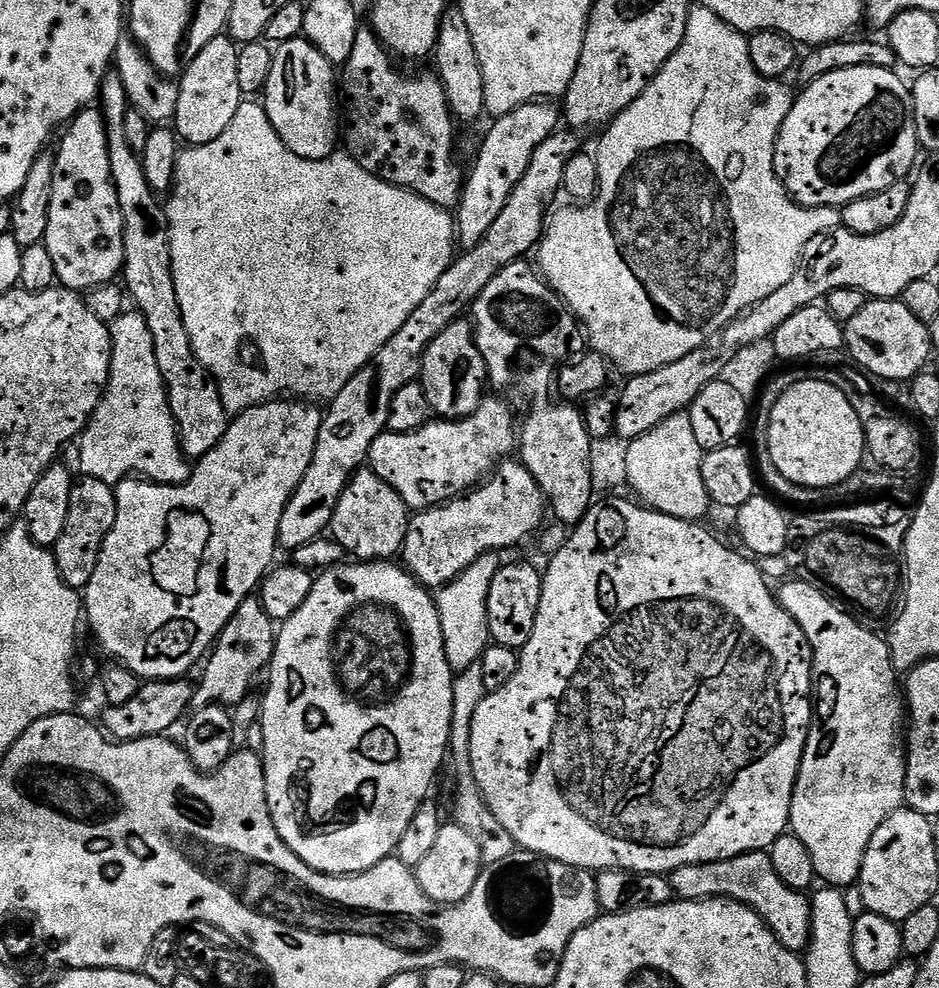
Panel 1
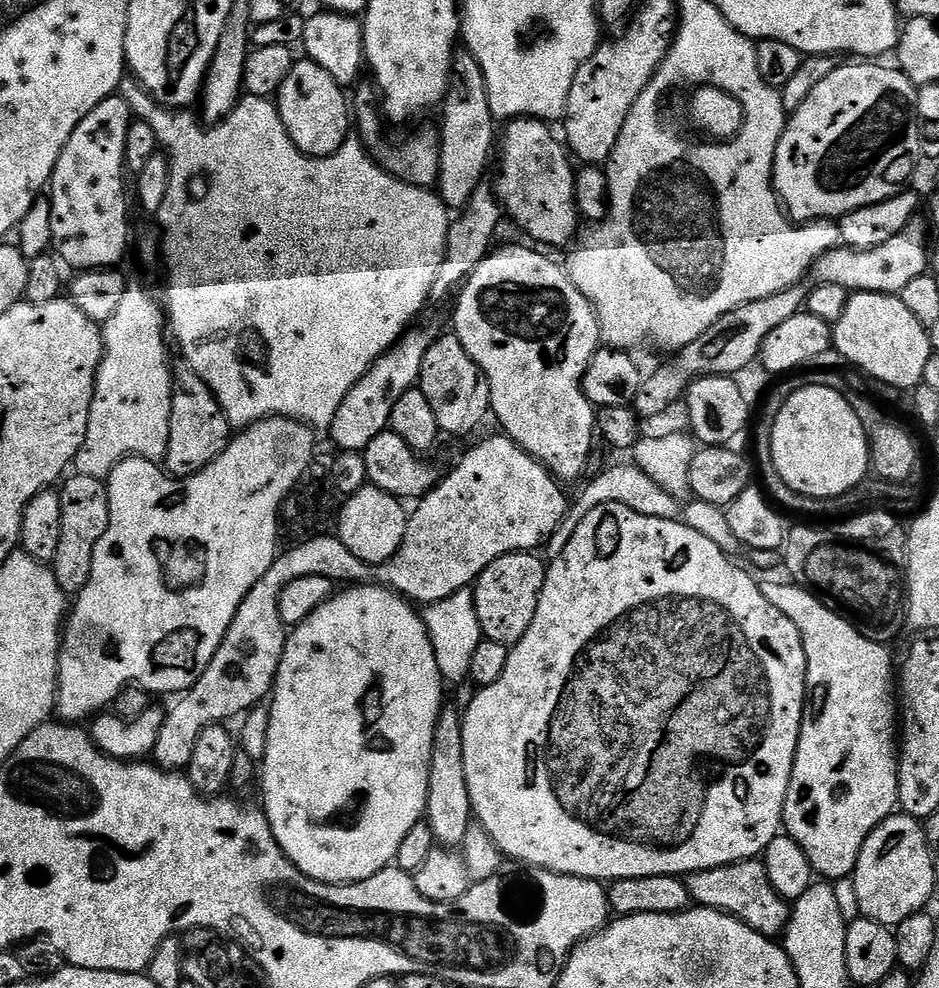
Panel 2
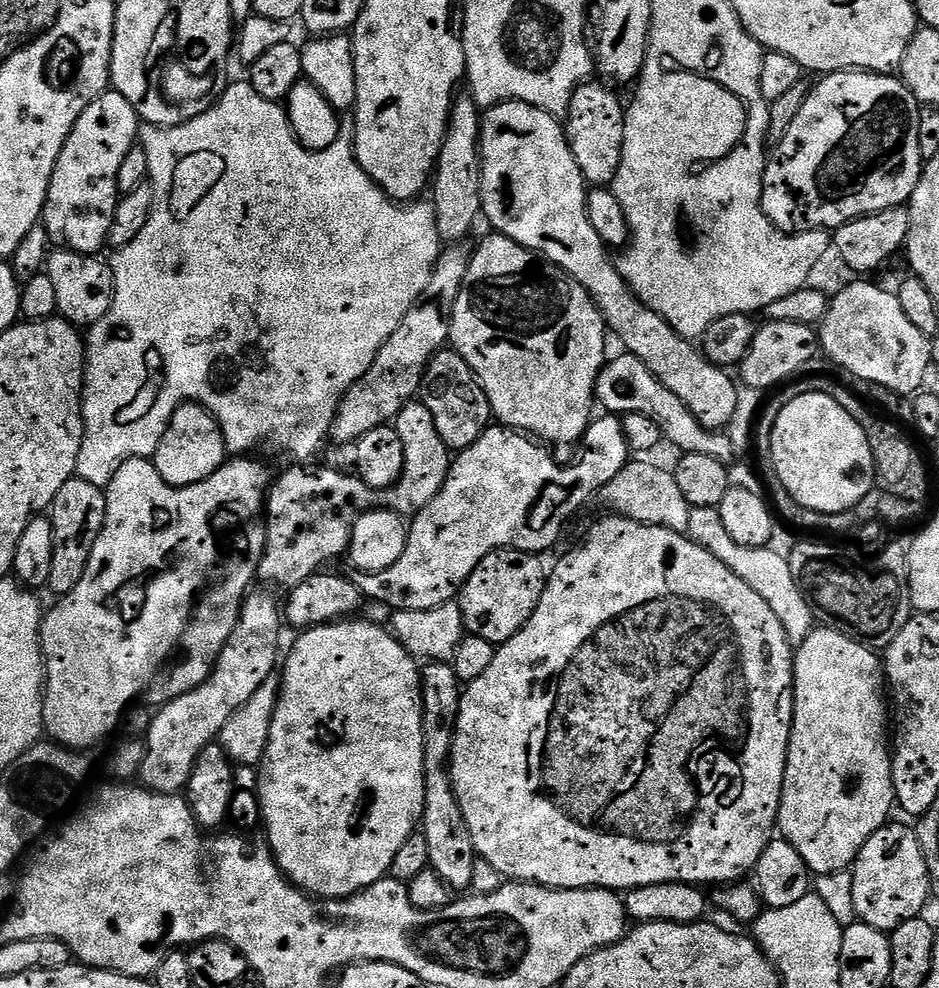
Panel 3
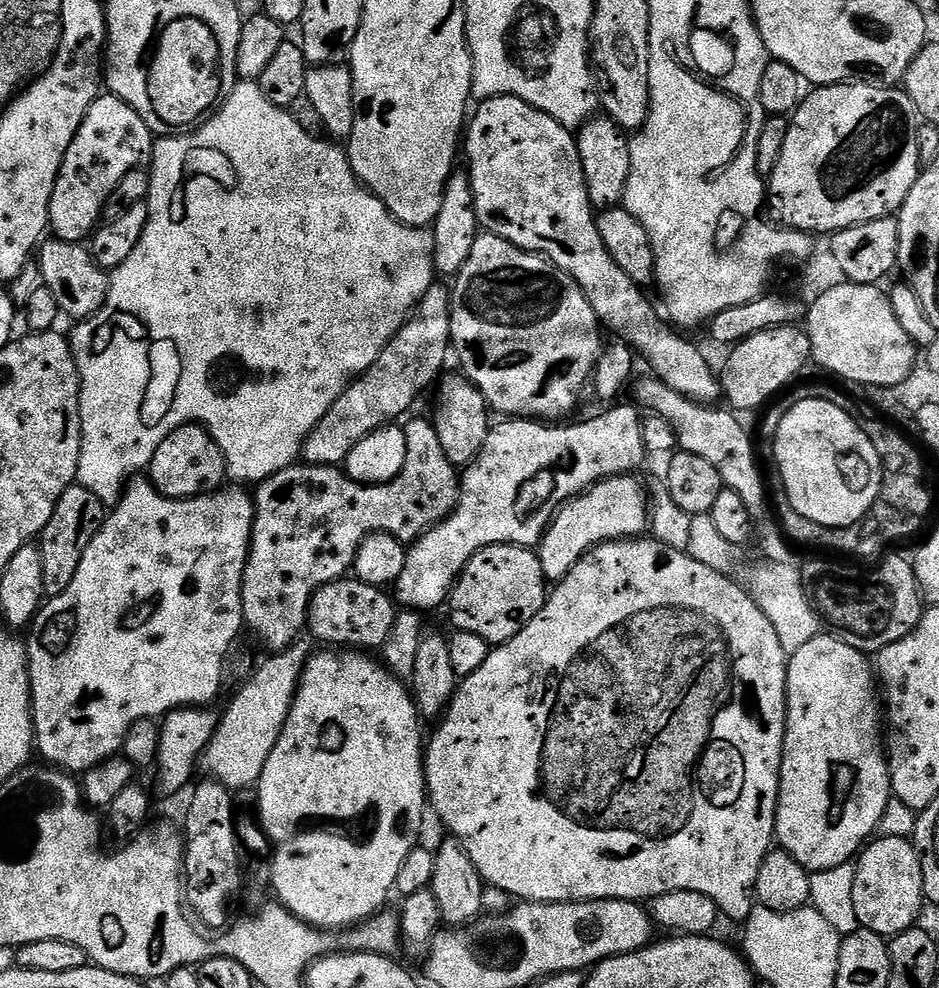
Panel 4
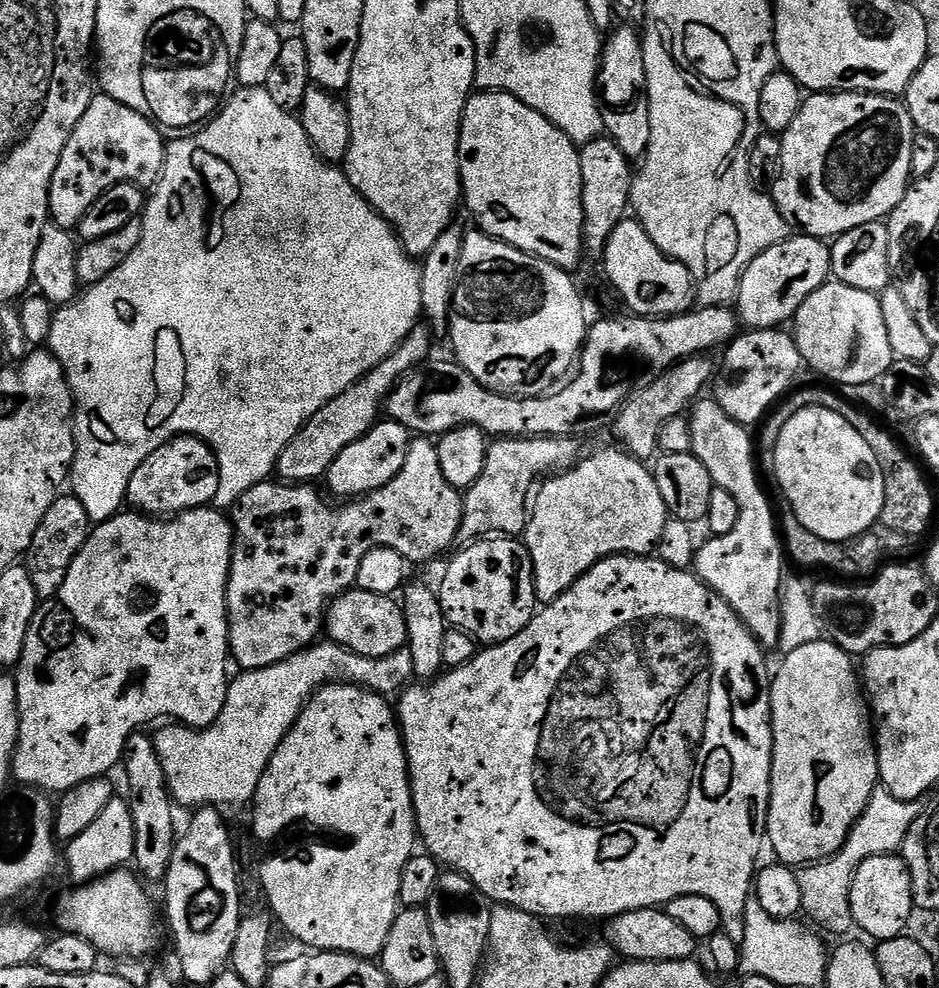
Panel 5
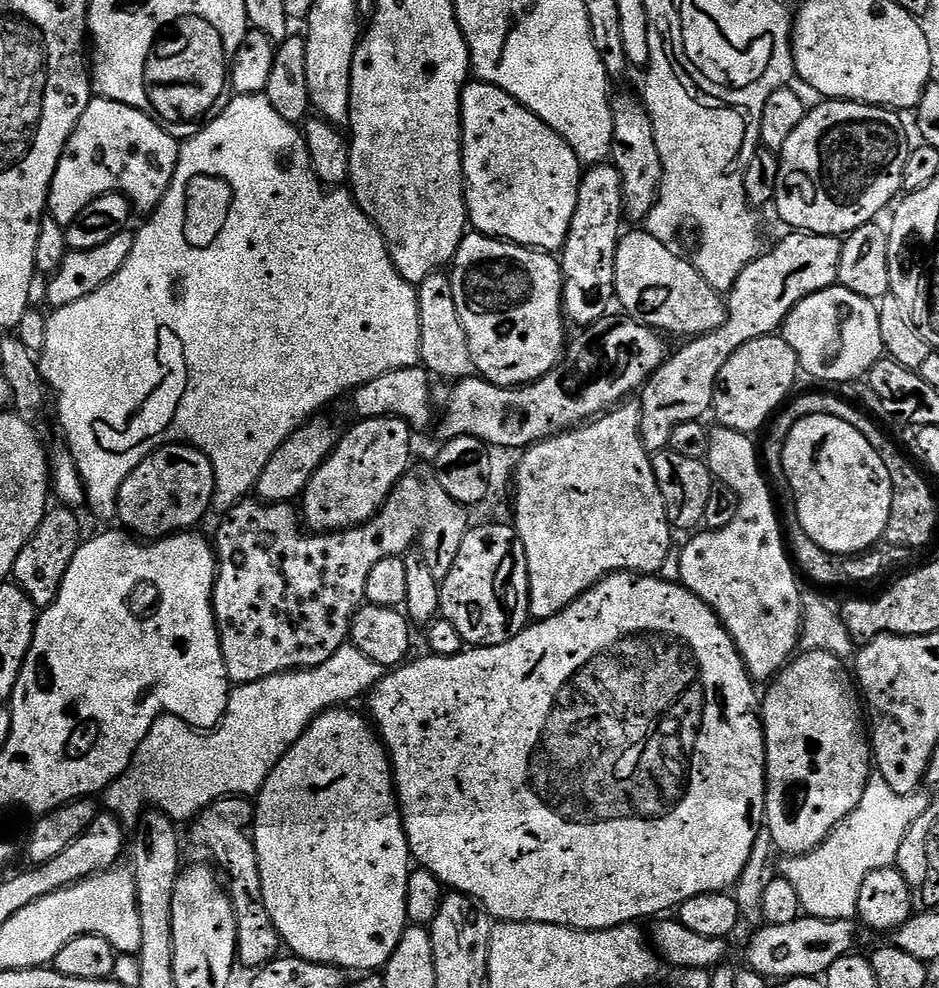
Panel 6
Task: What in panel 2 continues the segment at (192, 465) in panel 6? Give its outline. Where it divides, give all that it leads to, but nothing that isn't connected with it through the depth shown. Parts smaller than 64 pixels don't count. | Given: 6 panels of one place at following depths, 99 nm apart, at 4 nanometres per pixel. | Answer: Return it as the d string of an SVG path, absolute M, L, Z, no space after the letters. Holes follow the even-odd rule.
M177 367L172 377L168 449L162 461L163 467L177 478L198 474L228 448L233 435L234 429L210 386L206 386L206 382L191 368Z

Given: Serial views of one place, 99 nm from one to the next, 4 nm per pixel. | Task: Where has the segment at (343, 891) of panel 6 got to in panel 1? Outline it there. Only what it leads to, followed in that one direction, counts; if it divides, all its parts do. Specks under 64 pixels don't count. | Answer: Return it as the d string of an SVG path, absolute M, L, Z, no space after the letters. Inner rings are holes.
M382 560L345 562L337 564L335 568L323 569L313 579L310 598L306 598L306 602L298 606L289 620L279 625L276 649L266 672L268 693L263 693L258 723L260 731L264 733L264 781L274 826L282 842L286 842L286 846L290 846L290 850L294 850L294 854L298 854L298 858L306 862L306 866L331 876L353 876L378 866L378 862L389 859L395 853L398 842L402 842L402 833L406 831L406 826L410 826L410 818L414 818L414 814L418 814L420 807L429 799L428 791L431 790L440 767L446 764L450 752L454 710L453 679L454 673L446 658L442 622L433 593L416 581L407 568L396 562Z

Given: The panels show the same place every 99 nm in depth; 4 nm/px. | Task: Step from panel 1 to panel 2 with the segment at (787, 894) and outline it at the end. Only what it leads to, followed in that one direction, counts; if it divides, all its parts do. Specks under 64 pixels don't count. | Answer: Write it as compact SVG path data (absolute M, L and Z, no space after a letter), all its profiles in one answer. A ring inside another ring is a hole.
M763 859L739 860L726 866L718 866L701 872L689 872L686 877L692 904L718 910L746 922L750 930L758 930L767 940L783 937L790 915L789 901L784 900L770 886Z

